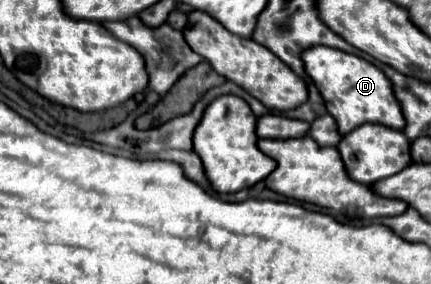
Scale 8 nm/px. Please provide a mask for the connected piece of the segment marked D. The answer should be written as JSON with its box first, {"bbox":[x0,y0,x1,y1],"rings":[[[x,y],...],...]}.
{"bbox":[303,46,405,136],"rings":[[[313,46],[313,48],[305,50],[303,62],[305,62],[307,74],[317,84],[329,114],[335,118],[341,136],[349,134],[353,128],[357,128],[365,122],[385,124],[395,130],[405,128],[405,118],[403,118],[401,106],[397,104],[397,98],[393,96],[391,80],[375,64],[371,64],[359,56],[345,54],[341,50],[333,50],[333,48],[325,48],[325,46]]]}

